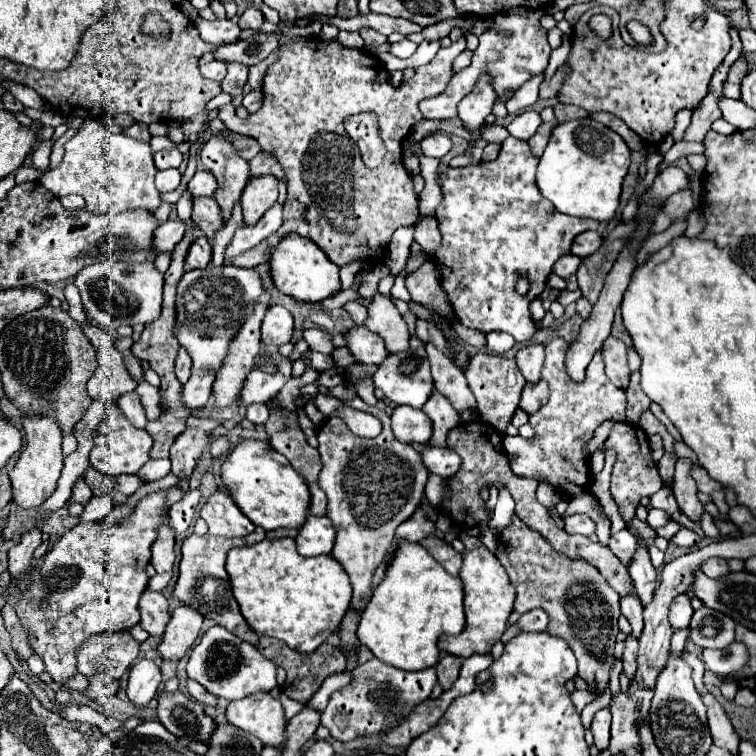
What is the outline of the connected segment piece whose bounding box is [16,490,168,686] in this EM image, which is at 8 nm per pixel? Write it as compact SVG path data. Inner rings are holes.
M158 490L144 496L128 516L124 516L122 520L116 520L114 524L106 524L102 520L102 522L86 522L86 524L78 524L70 528L62 536L62 540L52 548L52 552L46 554L40 570L32 574L32 584L22 590L22 596L16 602L16 612L24 628L32 636L30 644L34 652L44 658L46 672L52 676L52 680L58 686L64 686L70 678L78 674L76 652L90 636L102 634L106 630L126 632L140 622L138 602L140 602L142 592L148 586L146 566L150 562L150 546L154 544L158 528L168 516L166 494L168 494L166 490ZM42 600L50 602L50 608L46 612L40 610Z

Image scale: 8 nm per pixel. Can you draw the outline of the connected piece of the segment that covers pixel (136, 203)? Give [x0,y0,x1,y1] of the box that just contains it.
[40,120,160,214]

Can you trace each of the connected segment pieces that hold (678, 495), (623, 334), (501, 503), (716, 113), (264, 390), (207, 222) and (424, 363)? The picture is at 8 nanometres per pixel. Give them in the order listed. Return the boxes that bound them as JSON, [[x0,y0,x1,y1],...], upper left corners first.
[[672,458,704,524],[612,314,632,348],[488,488,514,536],[684,30,742,142],[242,370,278,402],[192,198,224,240],[372,348,434,408]]

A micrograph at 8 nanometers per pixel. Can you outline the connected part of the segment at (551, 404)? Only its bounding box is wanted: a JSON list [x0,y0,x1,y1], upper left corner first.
[504,338,626,498]

